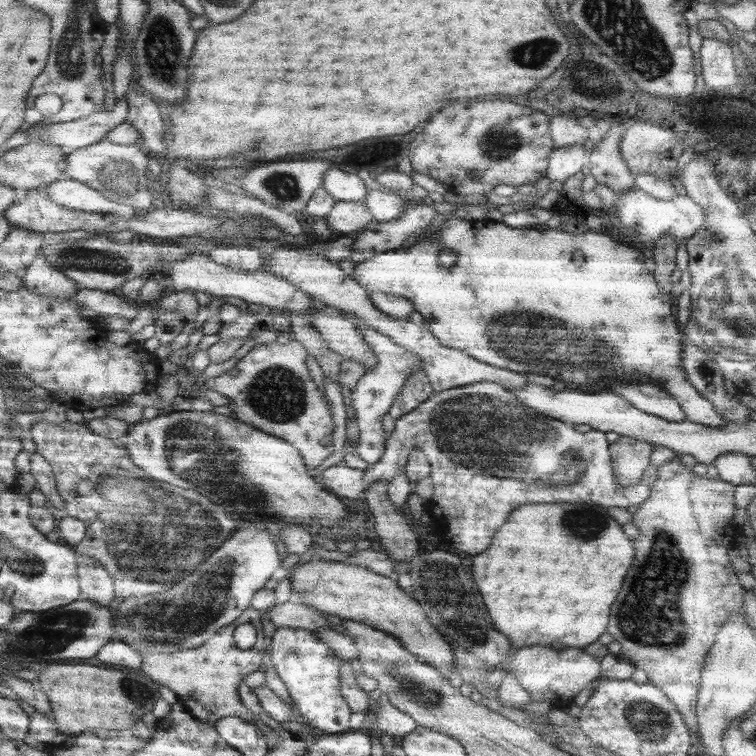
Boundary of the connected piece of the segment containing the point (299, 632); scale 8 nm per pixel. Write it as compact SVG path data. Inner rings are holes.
M279 628L272 637L271 660L281 680L287 685L294 700L298 720L328 735L348 730L350 707L340 690L339 666L342 660L324 644L314 631L302 628Z

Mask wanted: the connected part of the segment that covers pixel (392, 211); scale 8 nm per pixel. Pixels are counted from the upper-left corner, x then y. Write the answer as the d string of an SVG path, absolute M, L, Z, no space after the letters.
M382 189L369 191L362 203L372 214L373 220L380 223L396 220L409 205L400 195Z

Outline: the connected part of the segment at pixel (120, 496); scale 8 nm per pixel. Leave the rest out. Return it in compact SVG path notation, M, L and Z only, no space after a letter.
M43 420L33 425L32 434L37 453L42 454L54 467L66 510L61 515L49 505L34 506L31 519L46 535L55 532L62 516L86 522L87 537L75 549L80 557L89 556L105 566L115 580L118 601L130 596L152 596L168 591L168 588L183 582L196 572L201 564L232 539L232 535L236 535L236 531L242 527L243 522L230 518L224 512L224 506L208 496L184 488L176 488L174 494L172 484L146 478L146 472L132 460L125 439L108 438L96 433L88 425L71 421L62 425Z

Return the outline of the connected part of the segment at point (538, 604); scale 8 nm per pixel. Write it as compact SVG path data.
M582 502L526 504L510 514L506 523L494 534L486 552L472 557L471 573L494 628L508 636L514 648L540 644L556 649L583 649L598 641L606 631L610 606L620 592L622 580L632 564L632 556L633 542L627 538L622 525L608 515L608 509Z

